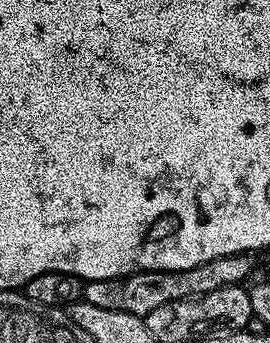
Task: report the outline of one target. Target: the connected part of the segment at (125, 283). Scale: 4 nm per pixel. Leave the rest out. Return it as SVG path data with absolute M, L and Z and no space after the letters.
M250 255L226 256L213 258L213 262L205 262L201 266L193 266L193 270L177 270L176 272L134 272L132 276L117 278L101 278L88 280L83 286L83 298L93 306L101 306L101 310L121 310L125 314L147 316L149 310L157 310L157 306L165 306L165 302L177 302L185 298L193 298L201 294L209 294L209 290L221 290L225 286L242 285L243 279L251 272Z

